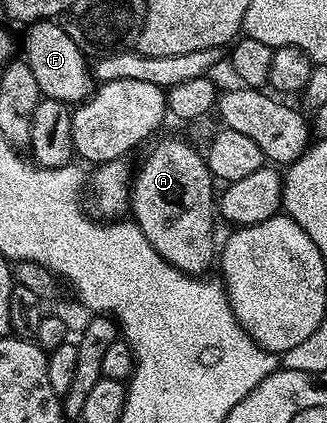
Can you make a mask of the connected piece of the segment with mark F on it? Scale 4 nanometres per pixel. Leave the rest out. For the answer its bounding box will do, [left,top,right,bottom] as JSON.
[23,20,93,104]

